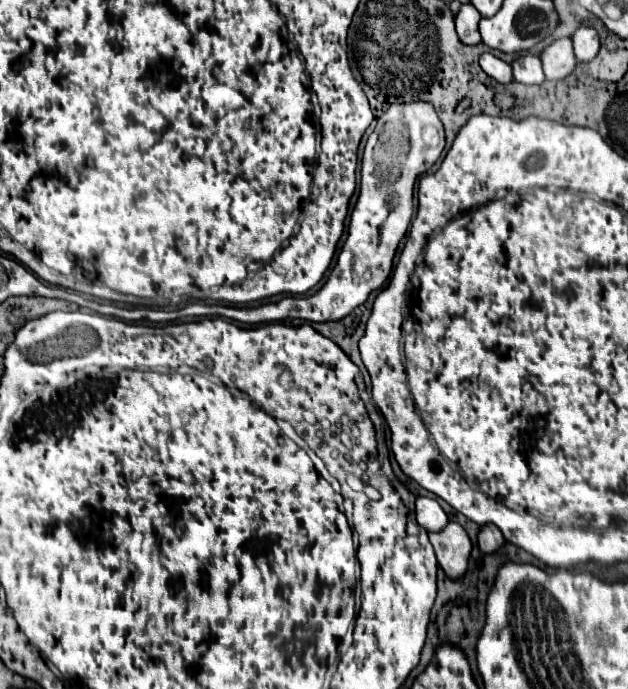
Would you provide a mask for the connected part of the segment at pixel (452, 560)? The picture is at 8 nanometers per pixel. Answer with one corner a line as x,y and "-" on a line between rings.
448,523
442,531
430,533
430,543
436,551
438,563
450,579
458,579
468,569
472,541
462,525

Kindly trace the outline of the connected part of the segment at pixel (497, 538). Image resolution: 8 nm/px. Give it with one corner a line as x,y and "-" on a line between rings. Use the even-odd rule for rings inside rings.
484,525
478,533
478,547
482,553
494,553
506,543
502,531
498,531
494,525

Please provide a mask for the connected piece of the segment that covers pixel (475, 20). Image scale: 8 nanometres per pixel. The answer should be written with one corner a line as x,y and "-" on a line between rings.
466,3
460,7
458,15
456,15
456,31
462,43
466,45
478,45
480,39
480,31
478,31
478,23
480,23
480,15
478,11
472,7
472,3

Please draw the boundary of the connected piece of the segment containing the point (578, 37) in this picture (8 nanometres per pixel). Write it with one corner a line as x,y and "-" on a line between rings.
580,27
574,35
572,35
572,43
574,43
574,55
578,61
592,61
598,51
600,51
600,37
598,31
594,27

